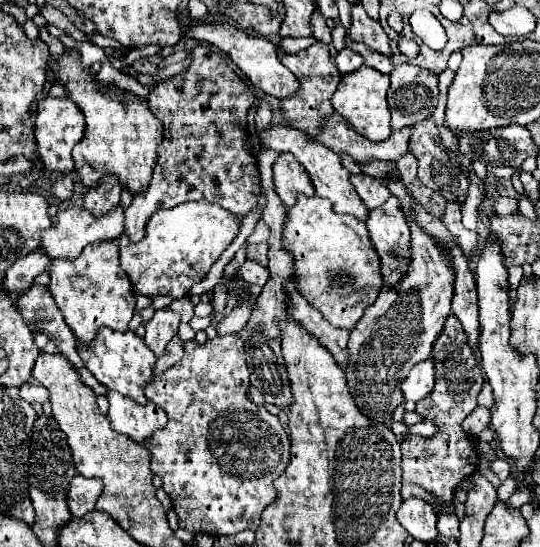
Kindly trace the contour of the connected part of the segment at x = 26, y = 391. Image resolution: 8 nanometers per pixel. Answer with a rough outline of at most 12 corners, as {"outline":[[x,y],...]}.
{"outline":[[34,378],[20,386],[20,398],[26,402],[44,404],[48,390]]}

